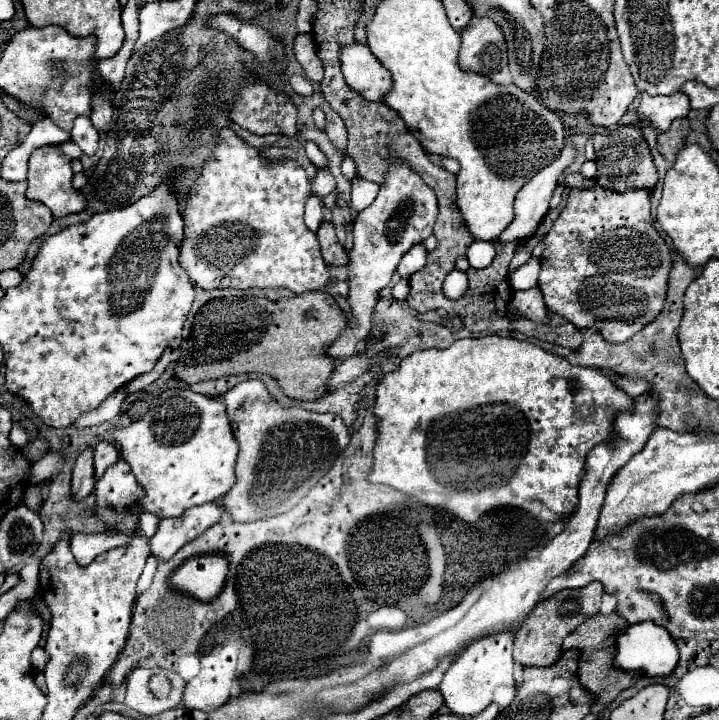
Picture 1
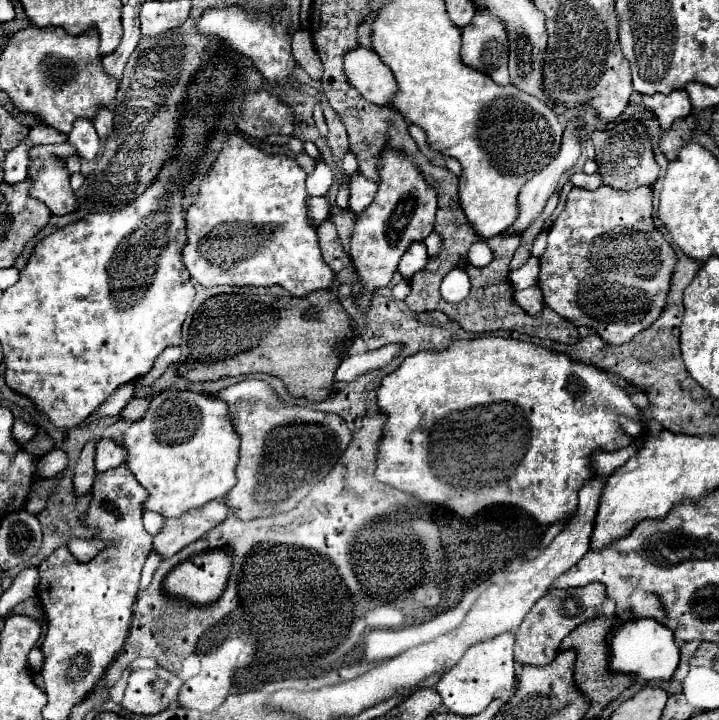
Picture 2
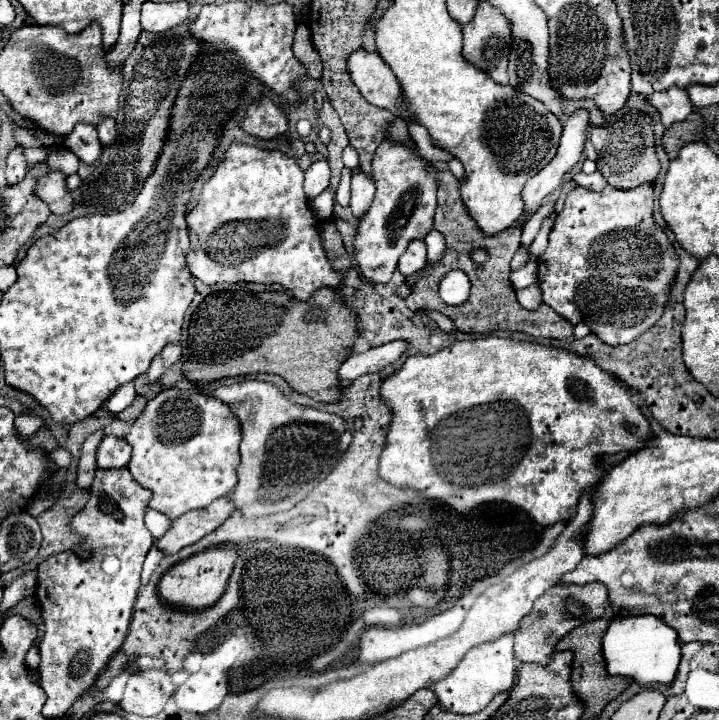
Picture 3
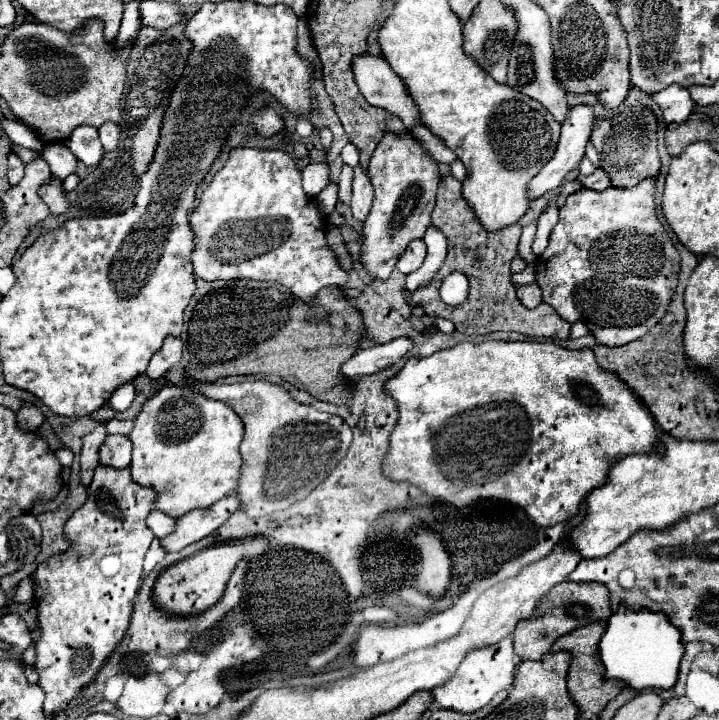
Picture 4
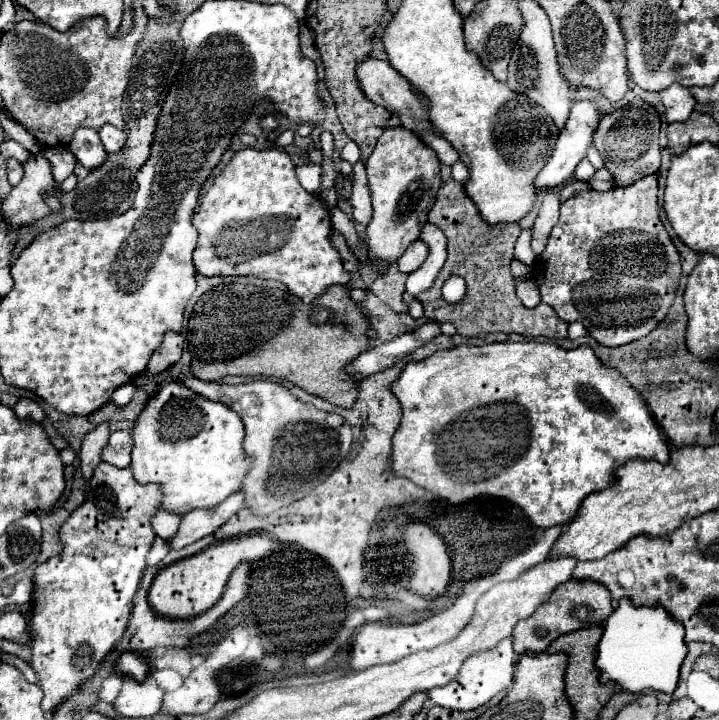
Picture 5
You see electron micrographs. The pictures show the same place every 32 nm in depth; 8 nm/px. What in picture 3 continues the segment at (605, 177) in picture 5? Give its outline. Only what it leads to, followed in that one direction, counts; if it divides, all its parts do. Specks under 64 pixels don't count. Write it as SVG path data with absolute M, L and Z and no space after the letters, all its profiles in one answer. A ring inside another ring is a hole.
M580 172L580 174L576 174L574 178L572 178L578 186L582 186L582 188L588 188L588 190L600 190L600 188L604 188L608 182L604 180L604 176L600 176L600 172L594 172L594 174L584 174L584 172Z

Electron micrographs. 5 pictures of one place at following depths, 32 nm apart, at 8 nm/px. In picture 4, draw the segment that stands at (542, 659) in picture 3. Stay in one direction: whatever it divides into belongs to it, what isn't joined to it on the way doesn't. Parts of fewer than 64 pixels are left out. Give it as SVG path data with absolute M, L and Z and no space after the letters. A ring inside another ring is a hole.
M564 582L556 584L540 604L536 604L536 612L528 620L520 620L520 624L514 630L514 652L522 660L542 660L550 650L554 640L560 636L572 632L574 628L592 624L596 620L608 620L612 614L610 610L610 598L608 588L604 584L588 582L588 584L576 584L576 582Z

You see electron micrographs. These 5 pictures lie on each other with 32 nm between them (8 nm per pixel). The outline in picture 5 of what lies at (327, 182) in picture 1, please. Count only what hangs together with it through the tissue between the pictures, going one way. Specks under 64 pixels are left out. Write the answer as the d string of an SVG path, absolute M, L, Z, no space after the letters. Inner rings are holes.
M306 164L306 166L296 166L296 174L300 178L300 184L312 192L320 194L322 190L322 166L320 164Z

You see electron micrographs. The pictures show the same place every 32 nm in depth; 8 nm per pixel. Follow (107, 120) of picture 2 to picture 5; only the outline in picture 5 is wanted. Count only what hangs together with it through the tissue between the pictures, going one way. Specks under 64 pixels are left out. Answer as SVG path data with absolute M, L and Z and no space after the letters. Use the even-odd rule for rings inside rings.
M104 124L98 134L100 134L100 140L107 153L119 152L124 148L124 144L127 140L127 135L124 134L120 128L112 126L112 124Z

